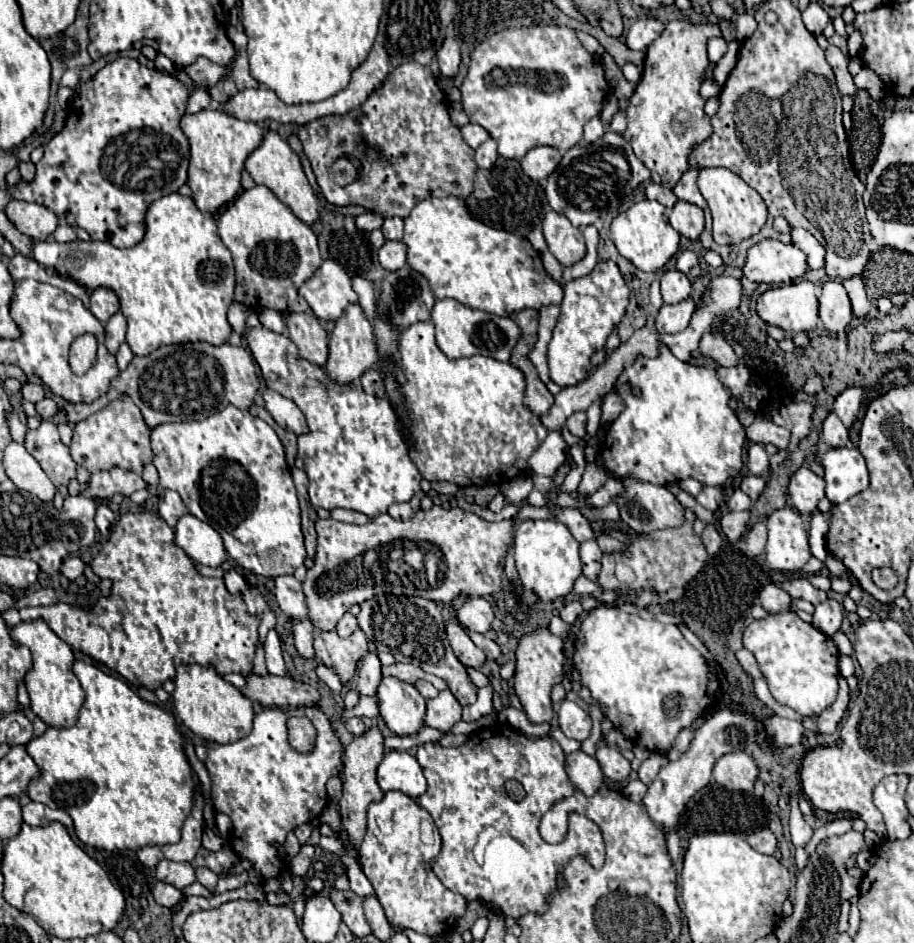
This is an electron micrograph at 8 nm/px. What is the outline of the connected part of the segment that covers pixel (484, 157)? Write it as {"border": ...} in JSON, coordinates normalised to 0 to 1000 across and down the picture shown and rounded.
{"border":[[[534,147],[532,152],[527,152],[521,158],[521,175],[525,179],[536,179],[536,175],[540,175],[540,171],[545,169],[545,160],[543,160],[543,152],[538,147]]]}

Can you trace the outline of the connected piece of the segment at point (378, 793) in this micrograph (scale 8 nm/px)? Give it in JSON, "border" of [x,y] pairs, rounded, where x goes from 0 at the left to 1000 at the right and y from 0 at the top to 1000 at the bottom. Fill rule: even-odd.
{"border":[[[411,773],[400,775],[398,779],[389,782],[374,801],[376,809],[376,839],[372,847],[372,866],[374,875],[383,888],[383,894],[392,900],[398,883],[400,883],[400,858],[409,849],[418,849],[420,841],[411,830],[411,815],[420,803],[420,788],[418,788],[418,777]]]}

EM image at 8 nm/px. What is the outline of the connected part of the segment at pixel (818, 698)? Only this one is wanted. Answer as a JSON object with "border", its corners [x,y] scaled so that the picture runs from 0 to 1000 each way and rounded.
{"border":[[[869,648],[823,659],[814,669],[814,686],[825,692],[851,745],[884,760],[899,756],[912,745],[917,733],[917,686],[906,673],[877,659]]]}

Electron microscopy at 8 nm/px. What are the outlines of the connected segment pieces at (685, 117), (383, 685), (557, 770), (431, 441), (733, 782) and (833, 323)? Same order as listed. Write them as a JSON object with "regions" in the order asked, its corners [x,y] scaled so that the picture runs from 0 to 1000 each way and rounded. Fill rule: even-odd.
{"regions":[[[[748,20],[731,22],[724,37],[709,48],[702,82],[685,116],[687,137],[683,147],[689,150],[696,166],[711,179],[713,190],[735,200],[744,186],[755,175],[755,156],[772,150],[779,141],[777,124],[770,120],[772,105],[766,101],[766,90],[775,73],[772,48],[775,41],[790,39],[786,27],[755,24]]],[[[420,718],[414,726],[414,750],[422,771],[433,779],[453,779],[464,769],[464,739],[451,724]]],[[[540,769],[536,773],[516,777],[503,792],[481,792],[479,788],[460,790],[455,805],[464,815],[464,824],[468,828],[466,841],[455,849],[473,864],[484,888],[484,900],[475,911],[473,924],[484,934],[484,938],[488,938],[497,947],[503,947],[510,955],[521,953],[532,964],[545,964],[551,972],[560,972],[562,977],[567,977],[567,972],[573,972],[575,968],[597,968],[597,955],[606,949],[606,943],[615,938],[615,917],[619,917],[624,909],[637,907],[641,909],[641,913],[646,913],[646,917],[650,917],[650,922],[659,917],[659,909],[663,909],[663,905],[656,877],[639,864],[624,864],[621,885],[611,896],[597,894],[589,883],[593,864],[606,852],[628,841],[628,835],[617,818],[617,799],[604,784],[580,784],[554,769]],[[556,826],[569,828],[575,837],[575,845],[571,849],[560,849],[554,843],[551,830]]],[[[464,340],[464,343],[453,343],[449,345],[446,349],[442,349],[438,353],[438,389],[440,389],[440,396],[444,400],[444,408],[440,410],[442,419],[444,419],[444,425],[446,425],[446,440],[451,444],[451,457],[449,457],[449,468],[451,468],[451,474],[449,474],[449,487],[453,489],[453,493],[457,495],[460,504],[475,512],[475,510],[490,510],[490,512],[497,512],[501,516],[527,516],[527,514],[549,514],[562,506],[571,506],[571,504],[578,504],[575,499],[575,489],[578,485],[591,474],[591,470],[597,466],[600,457],[595,455],[595,451],[591,449],[591,442],[584,440],[582,436],[578,436],[571,427],[573,423],[573,398],[569,391],[560,389],[558,385],[549,385],[549,383],[543,383],[538,379],[527,379],[527,376],[519,376],[519,379],[503,379],[503,381],[490,381],[481,368],[477,366],[477,359],[475,359],[475,345],[470,340]]],[[[803,796],[803,799],[790,801],[783,807],[779,824],[792,837],[799,837],[799,839],[823,839],[825,828],[829,824],[829,813],[827,813],[827,807],[818,799]]],[[[917,296],[902,300],[899,313],[895,319],[897,319],[895,334],[899,345],[912,355],[923,353],[926,345],[932,340],[932,326],[930,326],[930,317],[923,302]]]]}

